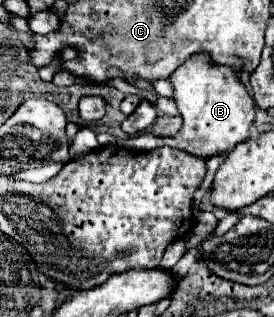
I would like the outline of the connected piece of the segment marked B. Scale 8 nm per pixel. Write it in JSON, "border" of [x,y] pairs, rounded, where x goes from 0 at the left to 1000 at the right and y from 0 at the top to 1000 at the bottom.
{"border":[[[759,167],[701,174],[701,186],[672,199],[672,211],[650,211],[635,224],[628,268],[650,350],[672,375],[664,407],[620,435],[584,435],[551,420],[522,420],[489,435],[434,435],[423,454],[438,467],[536,479],[613,457],[693,489],[715,489],[730,502],[766,502],[781,489],[847,476],[847,464],[905,438],[912,394],[927,388],[934,369],[934,344],[920,306],[905,300],[905,287],[891,281],[891,268],[839,211],[774,205]]]}

